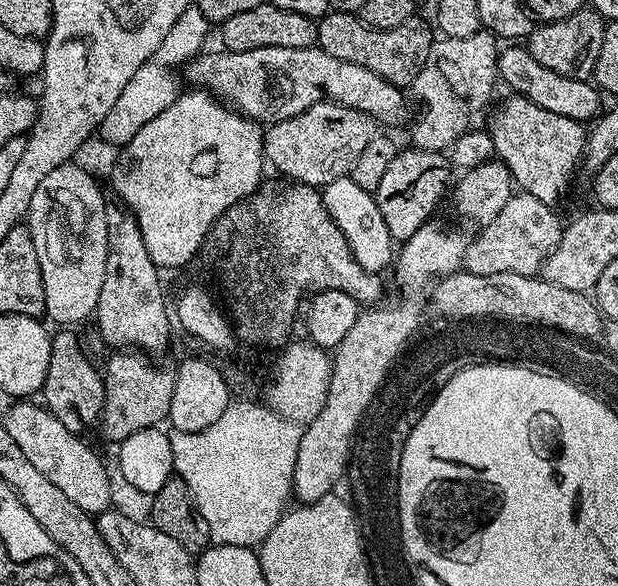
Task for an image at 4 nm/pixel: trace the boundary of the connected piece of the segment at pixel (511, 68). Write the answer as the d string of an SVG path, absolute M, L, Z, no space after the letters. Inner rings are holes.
M509 45L497 56L497 74L502 84L506 83L510 92L522 95L524 99L535 101L535 105L543 105L543 109L551 109L551 113L560 113L562 117L571 117L575 121L588 124L602 114L600 90L589 79L572 79L539 65L535 57L531 57L528 46Z

